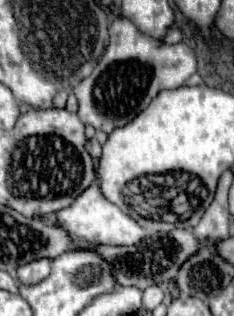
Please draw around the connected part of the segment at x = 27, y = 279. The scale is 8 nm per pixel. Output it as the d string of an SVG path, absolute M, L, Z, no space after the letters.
M33 260L31 264L23 264L17 270L17 278L23 286L33 286L43 282L51 274L51 262L49 260Z

